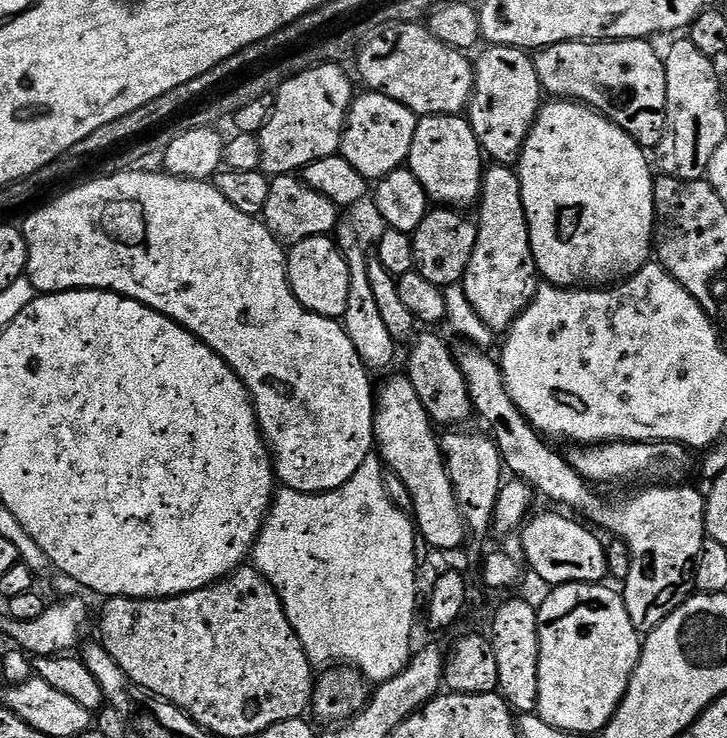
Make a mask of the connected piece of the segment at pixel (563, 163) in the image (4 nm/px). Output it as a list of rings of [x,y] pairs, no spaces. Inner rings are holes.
[[[556,98],[548,103],[532,123],[518,161],[536,271],[558,288],[611,285],[634,275],[653,259],[654,173],[648,169],[645,149],[638,141],[600,112],[575,100]]]

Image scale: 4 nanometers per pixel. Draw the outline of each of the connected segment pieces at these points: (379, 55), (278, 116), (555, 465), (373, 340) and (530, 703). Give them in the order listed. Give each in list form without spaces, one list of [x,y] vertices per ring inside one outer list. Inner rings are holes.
[[[394,23],[373,32],[359,45],[354,65],[360,71],[360,80],[365,89],[386,94],[394,98],[394,102],[402,102],[402,106],[415,112],[417,117],[455,116],[467,109],[468,99],[472,97],[474,64],[464,56],[467,55],[461,49],[438,42],[438,38],[434,38],[423,23]]]
[[[320,64],[285,81],[274,93],[272,113],[260,133],[261,169],[269,177],[299,173],[318,158],[334,156],[340,150],[340,135],[352,106],[354,91],[340,64]]]
[[[464,347],[468,348],[455,349],[456,364],[468,383],[472,411],[488,423],[487,431],[500,451],[503,467],[515,479],[527,481],[539,495],[541,492],[546,499],[573,508],[568,510],[589,525],[613,532],[611,535],[628,547],[630,574],[622,588],[624,605],[637,632],[647,634],[655,630],[675,608],[693,595],[694,576],[690,569],[700,557],[706,539],[705,493],[696,488],[644,488],[625,500],[607,500],[599,496],[596,493],[599,491],[583,480],[569,466],[567,459],[548,445],[551,443],[537,432],[522,410],[514,406],[499,363],[493,357],[491,360],[485,349]]]
[[[341,219],[336,225],[334,239],[337,248],[346,258],[346,266],[350,270],[350,298],[346,298],[346,314],[342,317],[342,323],[350,342],[354,342],[354,350],[362,358],[364,367],[369,373],[387,373],[392,363],[396,360],[396,348],[398,342],[393,339],[390,330],[386,330],[386,322],[382,319],[382,314],[378,314],[378,306],[374,299],[374,294],[370,287],[370,272],[368,270],[369,253],[364,253],[364,248],[360,245],[360,236],[356,233],[356,228],[350,221]]]
[[[508,600],[492,616],[492,632],[490,639],[494,658],[498,658],[498,692],[508,703],[513,713],[536,712],[538,702],[538,654],[540,643],[538,642],[538,614],[537,605],[528,600]]]

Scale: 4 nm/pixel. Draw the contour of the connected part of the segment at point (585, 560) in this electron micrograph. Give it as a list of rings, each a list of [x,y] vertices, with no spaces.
[[[544,512],[541,516],[535,516],[533,515],[523,525],[519,533],[520,544],[524,547],[523,559],[526,564],[528,559],[529,566],[548,583],[548,586],[599,584],[608,576],[608,554],[605,541],[600,541],[591,527],[585,526],[571,515],[559,516],[556,512]]]

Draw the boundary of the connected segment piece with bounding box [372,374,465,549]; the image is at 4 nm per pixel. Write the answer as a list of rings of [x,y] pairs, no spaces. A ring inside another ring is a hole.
[[[407,375],[391,376],[387,377],[389,380],[381,388],[379,385],[374,396],[372,434],[375,451],[385,469],[400,479],[401,486],[412,499],[410,512],[419,539],[423,543],[425,540],[432,548],[459,549],[465,543],[465,524],[440,452],[437,429]]]

